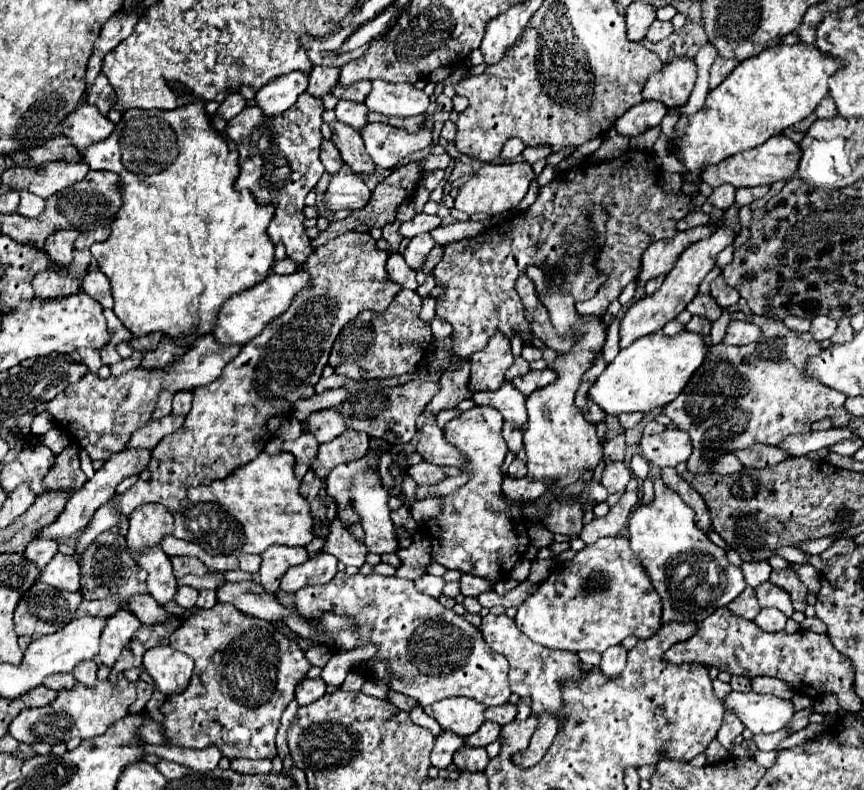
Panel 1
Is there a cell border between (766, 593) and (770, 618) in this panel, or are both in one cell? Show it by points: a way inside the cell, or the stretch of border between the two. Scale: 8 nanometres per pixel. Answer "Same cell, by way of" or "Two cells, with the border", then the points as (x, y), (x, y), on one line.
Two cells, with the border (762, 609), (776, 608), (777, 610), (780, 610), (783, 614), (786, 614), (786, 617), (788, 619)

